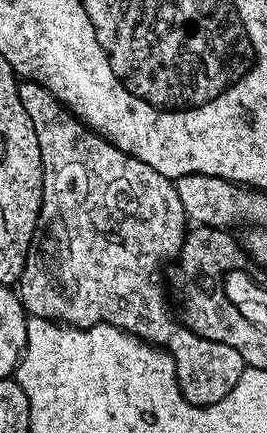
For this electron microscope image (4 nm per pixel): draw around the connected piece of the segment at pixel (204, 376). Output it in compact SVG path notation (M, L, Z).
M19 80L18 90L20 99L32 119L32 127L36 131L36 139L40 143L40 159L42 160L42 206L38 212L38 226L34 229L34 238L30 244L30 250L26 256L26 266L22 268L20 278L20 296L22 305L30 317L47 317L50 321L56 321L63 325L77 325L80 329L86 329L89 325L114 325L117 329L127 329L142 341L147 341L150 345L156 345L159 349L166 350L172 355L176 363L176 375L178 376L178 386L180 387L184 399L191 401L193 405L211 405L220 403L224 395L228 395L240 383L240 375L248 366L236 351L236 347L228 347L228 343L216 343L212 339L204 339L194 332L189 324L180 322L174 318L174 313L170 310L170 305L166 302L166 293L162 290L162 273L158 268L162 265L165 257L177 258L184 248L182 236L186 233L188 218L184 211L184 206L177 195L175 182L169 177L160 175L148 163L144 163L139 157L132 157L129 153L120 151L105 137L98 136L93 129L82 124L61 101L57 101L43 85L35 81Z

